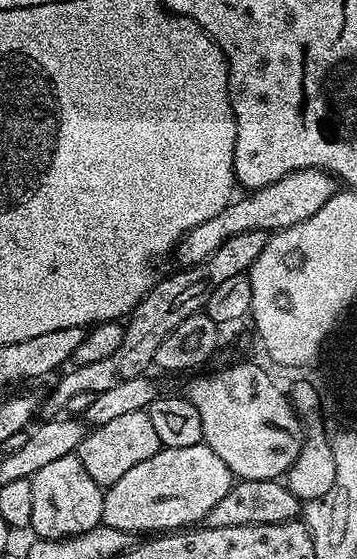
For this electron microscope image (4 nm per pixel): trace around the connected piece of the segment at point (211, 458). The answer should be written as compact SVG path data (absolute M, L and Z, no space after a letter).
M204 442L195 446L162 448L147 458L147 462L139 462L139 466L127 470L119 482L104 489L101 524L130 534L168 534L185 530L200 525L234 483L235 477L227 462Z

